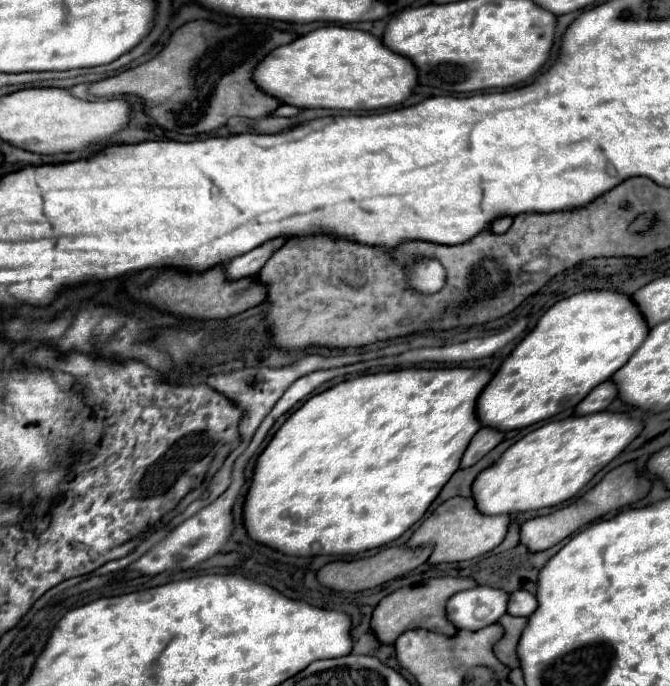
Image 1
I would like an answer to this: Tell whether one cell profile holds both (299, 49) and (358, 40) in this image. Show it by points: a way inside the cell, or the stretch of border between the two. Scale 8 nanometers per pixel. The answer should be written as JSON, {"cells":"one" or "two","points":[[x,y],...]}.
{"cells":"one","points":[[328,37]]}

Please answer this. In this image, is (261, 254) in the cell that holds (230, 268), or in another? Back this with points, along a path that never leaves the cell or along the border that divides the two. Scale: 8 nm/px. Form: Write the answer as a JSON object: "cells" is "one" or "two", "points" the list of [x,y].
{"cells":"one","points":[[248,258]]}

